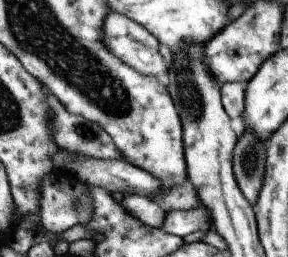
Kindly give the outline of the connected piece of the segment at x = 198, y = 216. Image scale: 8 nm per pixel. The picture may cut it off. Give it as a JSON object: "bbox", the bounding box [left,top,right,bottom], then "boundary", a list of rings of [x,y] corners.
{"bbox":[161,205,212,238],"boundary":[[[205,205],[188,211],[169,211],[161,228],[169,234],[185,238],[197,230],[211,230],[212,226],[207,225],[211,218],[210,210]]]}

